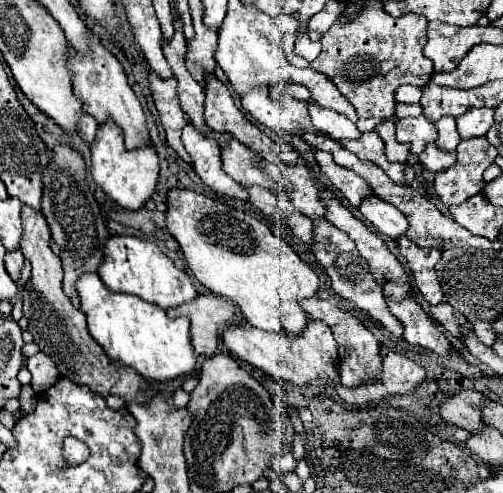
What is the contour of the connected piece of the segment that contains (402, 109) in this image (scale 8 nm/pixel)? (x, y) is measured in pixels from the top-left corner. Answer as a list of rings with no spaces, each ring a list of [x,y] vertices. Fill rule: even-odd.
[[[396,103],[396,119],[402,119],[402,117],[420,117],[422,115],[422,109],[420,109],[420,103],[416,105],[406,105],[406,103]]]

